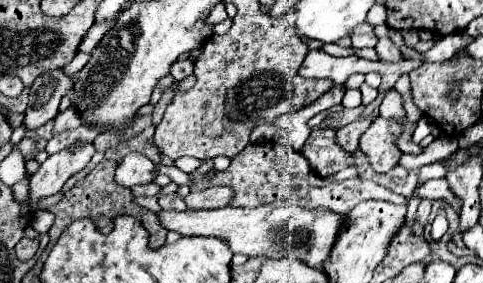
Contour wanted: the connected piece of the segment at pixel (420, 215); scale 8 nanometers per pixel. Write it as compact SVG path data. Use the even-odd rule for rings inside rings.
M423 199L419 209L417 209L417 225L423 229L427 225L427 219L429 219L429 213L431 213L431 201Z

